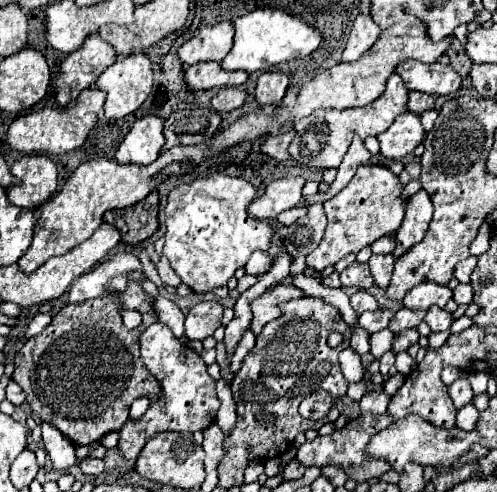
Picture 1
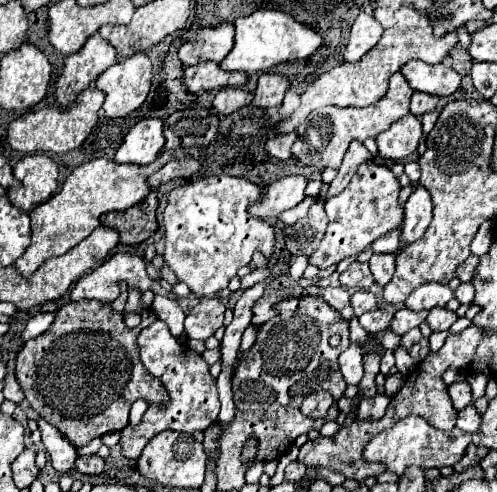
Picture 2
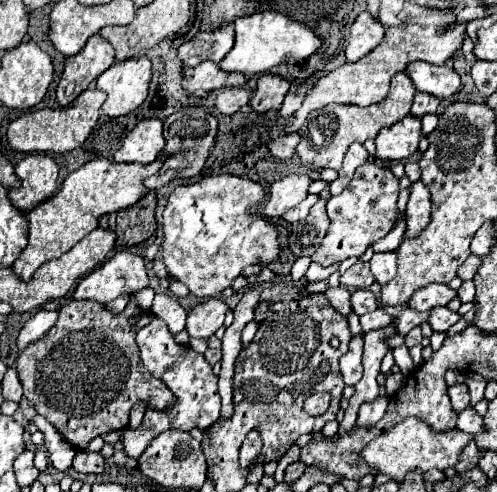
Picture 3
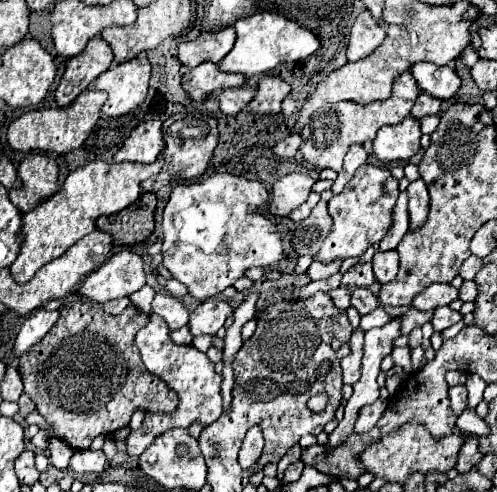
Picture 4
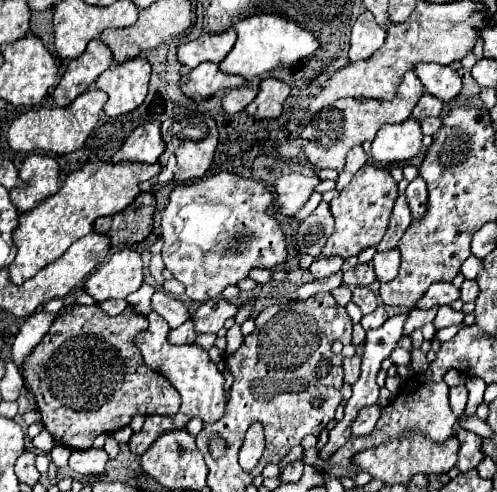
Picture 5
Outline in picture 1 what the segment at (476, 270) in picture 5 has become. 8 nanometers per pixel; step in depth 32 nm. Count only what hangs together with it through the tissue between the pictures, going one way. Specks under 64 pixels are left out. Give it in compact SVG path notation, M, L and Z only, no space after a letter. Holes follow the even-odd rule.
M468 256L468 258L462 260L460 264L456 264L456 268L454 268L454 278L458 278L460 282L470 282L470 276L472 276L472 270L476 268L476 262L478 262L476 256Z

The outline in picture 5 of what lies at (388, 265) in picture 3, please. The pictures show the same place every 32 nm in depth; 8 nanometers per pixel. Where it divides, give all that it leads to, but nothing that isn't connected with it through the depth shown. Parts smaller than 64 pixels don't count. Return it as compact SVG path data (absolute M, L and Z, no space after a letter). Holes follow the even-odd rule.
M386 250L386 252L376 252L374 258L374 270L376 270L376 278L380 282L390 282L400 268L400 250Z

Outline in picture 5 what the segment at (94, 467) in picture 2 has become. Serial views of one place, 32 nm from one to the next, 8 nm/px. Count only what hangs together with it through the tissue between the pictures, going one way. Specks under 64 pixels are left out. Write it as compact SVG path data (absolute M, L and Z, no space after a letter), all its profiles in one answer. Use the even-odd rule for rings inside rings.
M88 448L88 450L72 452L68 466L78 474L100 474L104 472L108 460L110 456L106 454L104 448Z

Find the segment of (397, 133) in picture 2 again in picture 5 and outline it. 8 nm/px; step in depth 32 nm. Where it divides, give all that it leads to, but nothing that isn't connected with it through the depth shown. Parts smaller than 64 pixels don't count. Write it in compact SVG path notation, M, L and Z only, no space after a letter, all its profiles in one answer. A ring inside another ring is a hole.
M408 118L400 124L384 124L374 142L372 142L372 158L380 164L404 162L418 156L422 150L422 132L420 122Z

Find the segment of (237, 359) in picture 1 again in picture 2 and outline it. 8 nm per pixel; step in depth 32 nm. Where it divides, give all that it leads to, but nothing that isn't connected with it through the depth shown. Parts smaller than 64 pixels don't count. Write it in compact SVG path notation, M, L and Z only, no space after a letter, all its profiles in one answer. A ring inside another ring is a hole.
M250 324L242 334L242 344L240 344L240 354L238 354L238 358L242 356L244 350L248 350L248 348L254 344L254 336L256 336L256 326Z

